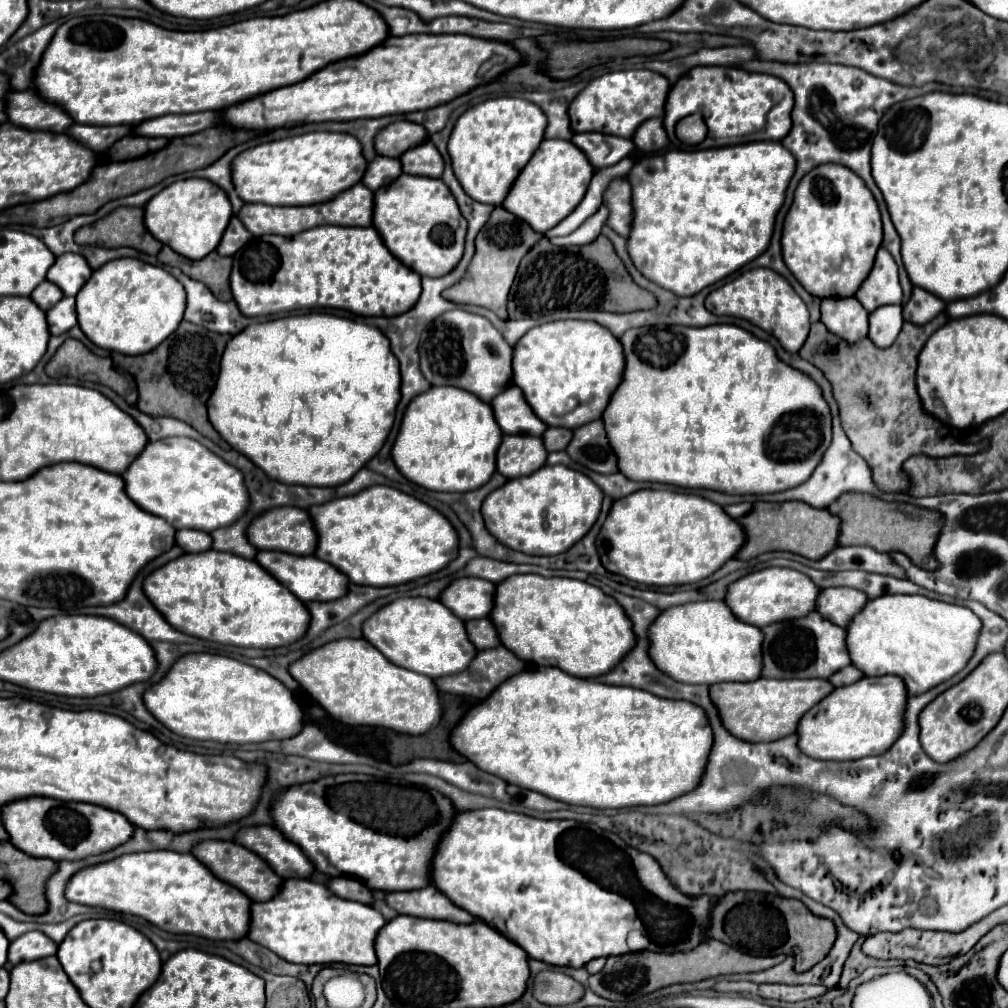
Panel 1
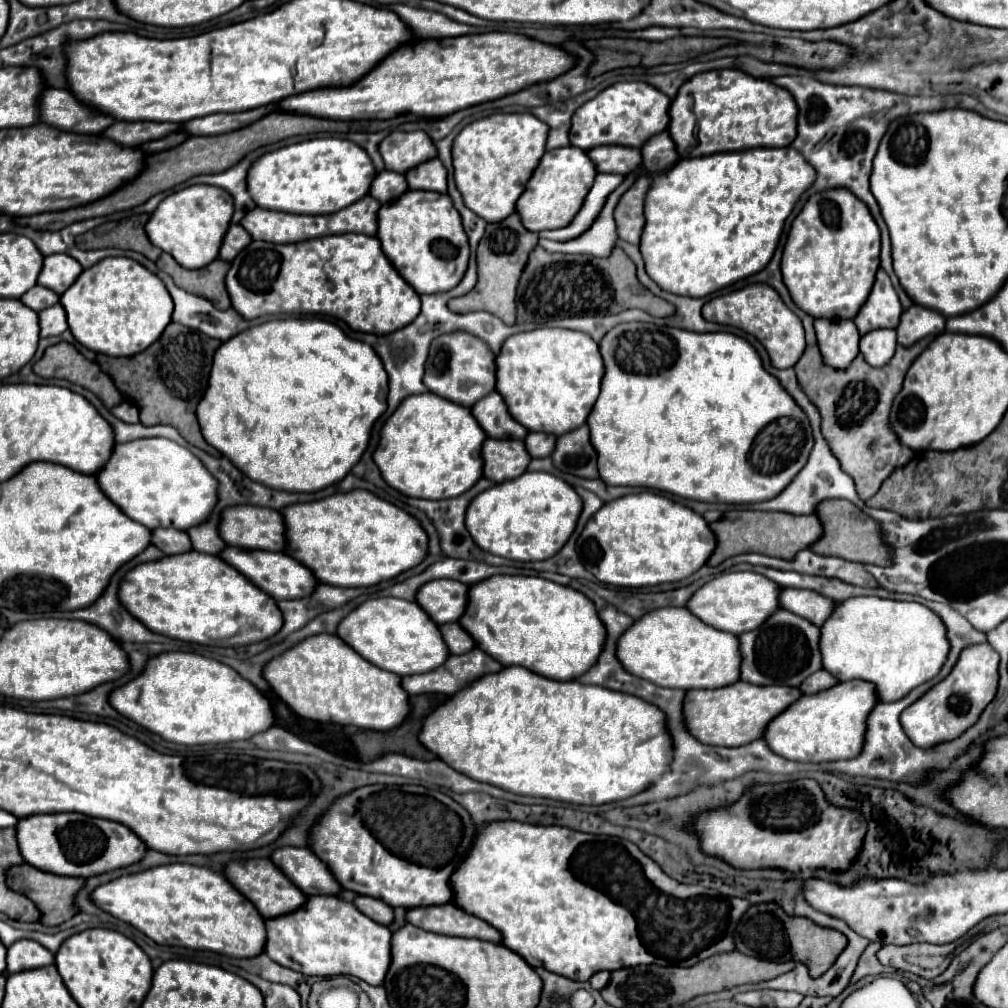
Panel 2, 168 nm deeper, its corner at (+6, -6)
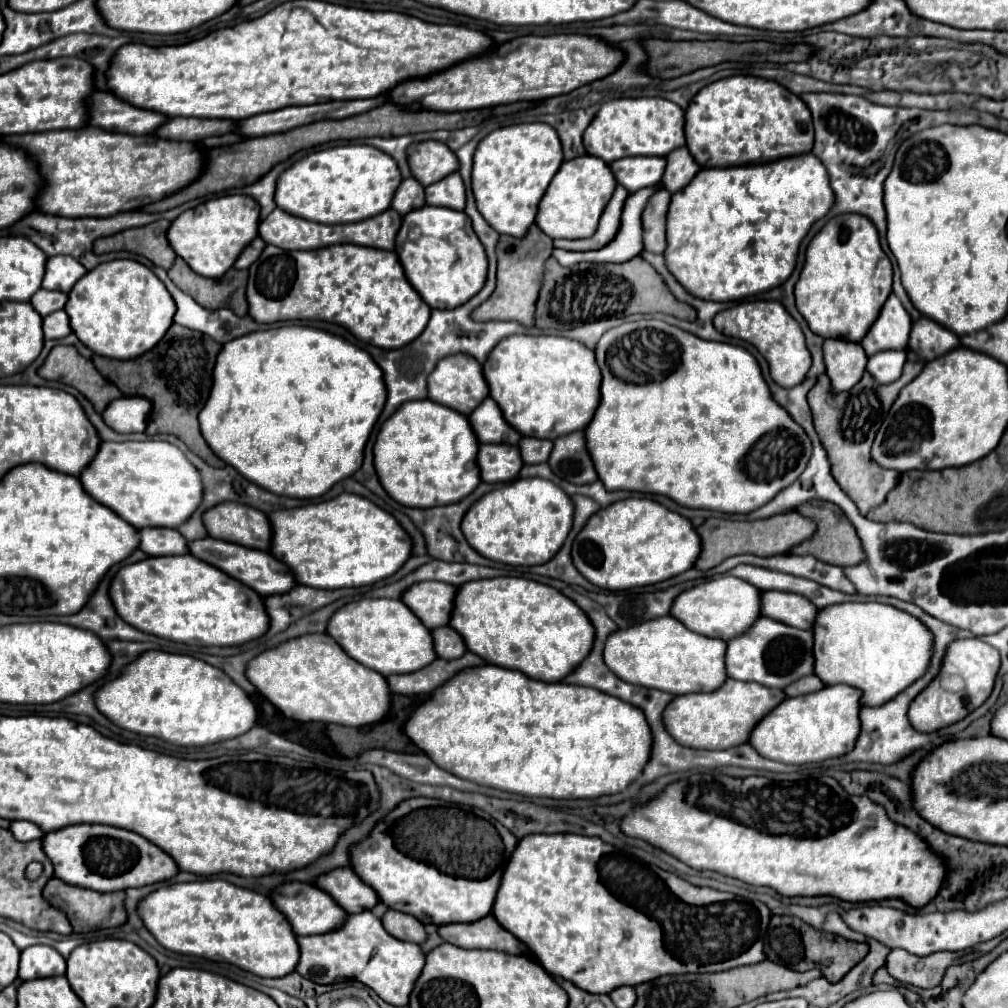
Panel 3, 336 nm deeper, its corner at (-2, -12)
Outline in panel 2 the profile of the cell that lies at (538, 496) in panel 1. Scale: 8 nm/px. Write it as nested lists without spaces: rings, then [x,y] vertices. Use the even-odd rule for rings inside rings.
[[[524,472],[522,476],[518,476],[510,482],[496,484],[492,488],[484,490],[482,494],[478,494],[466,510],[466,530],[470,532],[474,542],[490,554],[504,556],[510,560],[520,560],[520,562],[546,560],[546,558],[554,556],[566,544],[566,540],[570,538],[570,534],[576,528],[580,512],[582,512],[580,496],[562,478],[552,476],[548,472]]]

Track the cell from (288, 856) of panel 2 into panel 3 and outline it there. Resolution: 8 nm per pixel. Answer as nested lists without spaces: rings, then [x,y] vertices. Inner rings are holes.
[[[334,868],[326,874],[320,874],[312,882],[320,890],[328,892],[334,902],[344,908],[346,912],[362,912],[370,910],[376,902],[378,896],[370,886],[366,886],[352,868]]]

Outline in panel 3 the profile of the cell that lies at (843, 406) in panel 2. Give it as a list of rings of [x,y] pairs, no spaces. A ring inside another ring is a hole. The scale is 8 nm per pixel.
[[[906,362],[902,376],[890,384],[878,384],[870,372],[862,376],[862,380],[848,392],[834,392],[828,376],[818,376],[816,384],[808,392],[808,404],[814,416],[814,426],[820,436],[822,446],[828,452],[830,464],[832,464],[832,476],[836,482],[844,488],[846,494],[852,496],[852,500],[858,504],[858,510],[866,514],[870,508],[876,508],[882,504],[888,496],[888,492],[898,484],[900,472],[878,468],[874,460],[870,460],[870,446],[874,442],[874,436],[888,414],[890,406],[898,398],[900,390],[912,382],[920,370],[924,368],[924,362]]]

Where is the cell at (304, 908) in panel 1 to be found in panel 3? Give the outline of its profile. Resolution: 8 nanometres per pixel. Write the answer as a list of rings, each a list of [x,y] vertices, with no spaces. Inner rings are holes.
[[[370,910],[358,912],[358,914],[346,914],[344,924],[332,932],[316,934],[316,936],[298,936],[296,940],[298,940],[298,948],[300,948],[300,960],[296,964],[298,974],[306,976],[308,980],[316,980],[318,984],[358,980],[358,982],[370,986],[384,1002],[394,1004],[394,1006],[408,1004],[408,996],[414,986],[414,980],[418,978],[418,974],[422,972],[422,966],[424,966],[424,952],[420,950],[420,946],[390,936],[382,928],[382,922],[376,916],[372,916]]]

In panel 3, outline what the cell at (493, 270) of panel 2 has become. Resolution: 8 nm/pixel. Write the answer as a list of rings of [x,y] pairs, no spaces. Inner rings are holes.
[[[530,226],[524,238],[514,238],[502,234],[496,244],[498,270],[496,270],[496,290],[492,296],[472,312],[472,320],[512,320],[524,326],[534,324],[534,304],[542,284],[542,270],[546,258],[552,254],[552,238],[548,238],[538,226]]]

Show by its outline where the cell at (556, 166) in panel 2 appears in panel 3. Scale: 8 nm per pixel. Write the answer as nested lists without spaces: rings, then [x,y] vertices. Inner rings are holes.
[[[590,154],[578,156],[562,164],[562,168],[552,178],[548,190],[538,204],[538,216],[534,224],[546,232],[550,238],[588,238],[596,232],[598,218],[616,188],[616,178],[608,164]]]

